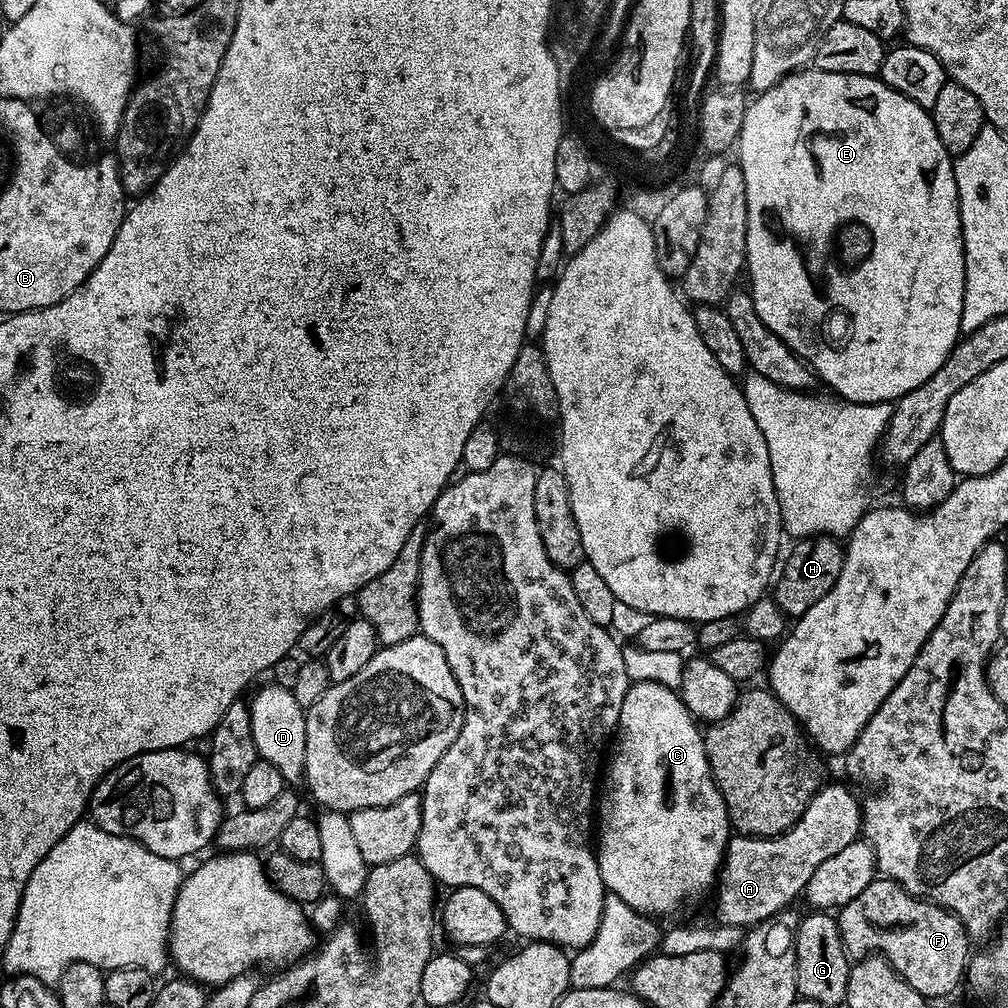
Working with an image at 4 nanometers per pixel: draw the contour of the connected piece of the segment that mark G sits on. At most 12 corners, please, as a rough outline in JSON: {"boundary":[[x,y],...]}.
{"boundary":[[835,915],[796,928],[796,994],[845,1003],[850,957]]}

